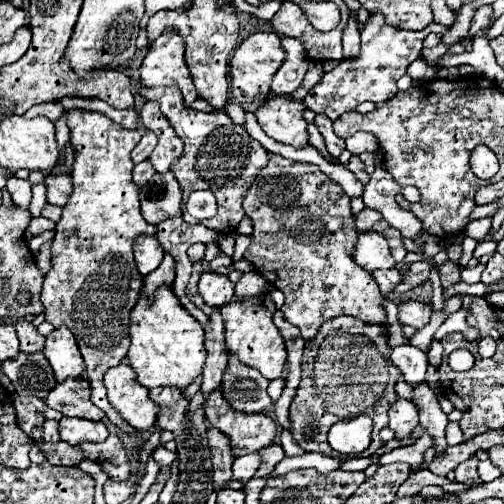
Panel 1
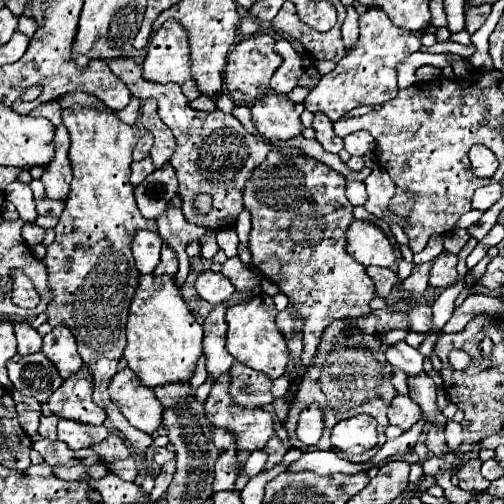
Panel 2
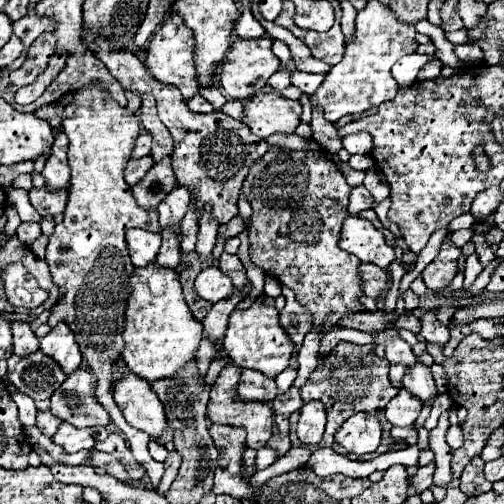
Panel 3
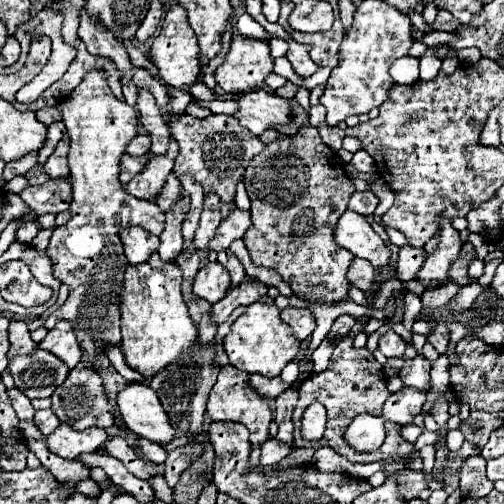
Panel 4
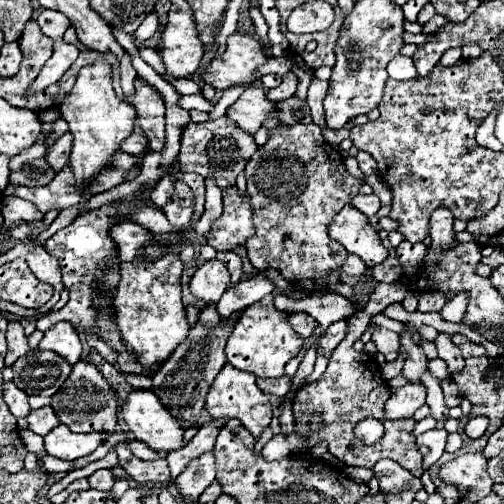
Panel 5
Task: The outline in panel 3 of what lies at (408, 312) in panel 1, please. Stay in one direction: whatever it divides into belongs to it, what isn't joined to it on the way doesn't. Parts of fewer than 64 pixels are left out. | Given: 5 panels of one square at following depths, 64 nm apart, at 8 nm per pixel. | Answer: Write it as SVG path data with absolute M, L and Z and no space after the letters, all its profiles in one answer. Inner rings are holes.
M424 310L422 312L422 316L420 316L420 334L424 336L424 340L436 342L436 344L446 344L450 340L448 328L438 324L438 320L436 320L432 310Z

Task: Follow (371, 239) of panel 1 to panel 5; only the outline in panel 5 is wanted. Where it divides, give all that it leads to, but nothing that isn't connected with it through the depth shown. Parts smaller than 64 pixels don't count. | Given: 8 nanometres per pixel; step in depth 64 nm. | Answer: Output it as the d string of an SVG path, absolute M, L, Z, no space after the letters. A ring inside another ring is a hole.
M350 204L342 208L340 214L336 214L328 234L350 254L360 256L368 264L368 268L382 264L388 258L388 250L382 246L378 232L370 226L368 218Z

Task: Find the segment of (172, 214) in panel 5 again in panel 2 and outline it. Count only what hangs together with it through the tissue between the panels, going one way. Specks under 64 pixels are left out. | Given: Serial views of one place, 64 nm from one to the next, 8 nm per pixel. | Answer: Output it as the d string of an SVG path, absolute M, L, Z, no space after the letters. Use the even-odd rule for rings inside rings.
M164 246L164 248L162 248L162 260L160 260L160 264L154 268L154 276L176 276L176 268L178 268L176 254L172 252L172 248Z

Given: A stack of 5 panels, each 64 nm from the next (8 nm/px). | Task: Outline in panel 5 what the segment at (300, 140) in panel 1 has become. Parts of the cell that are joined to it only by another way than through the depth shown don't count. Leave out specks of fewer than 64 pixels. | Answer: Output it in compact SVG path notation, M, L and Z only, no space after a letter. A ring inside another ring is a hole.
M256 86L244 88L242 96L226 110L226 116L230 116L242 130L248 134L258 132L264 122L276 114L276 102L266 98L266 92Z

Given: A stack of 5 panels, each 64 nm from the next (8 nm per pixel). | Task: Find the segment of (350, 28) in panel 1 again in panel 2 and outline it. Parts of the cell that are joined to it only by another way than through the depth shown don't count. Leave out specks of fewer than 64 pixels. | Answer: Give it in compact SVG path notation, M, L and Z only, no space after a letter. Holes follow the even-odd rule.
M348 6L348 14L346 14L346 20L342 24L342 40L344 40L346 50L356 46L356 40L358 40L358 12L356 12L354 6Z

